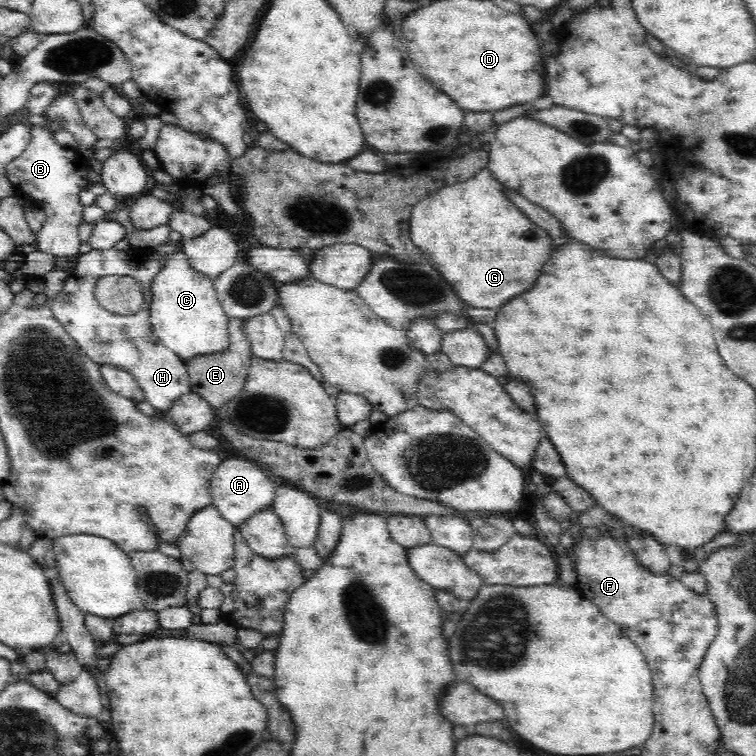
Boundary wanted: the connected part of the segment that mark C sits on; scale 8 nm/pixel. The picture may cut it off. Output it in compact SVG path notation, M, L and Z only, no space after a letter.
M183 249L167 255L167 264L153 280L150 291L152 304L149 317L152 331L156 339L177 354L184 363L196 356L228 350L230 318L217 299L213 280L192 270Z

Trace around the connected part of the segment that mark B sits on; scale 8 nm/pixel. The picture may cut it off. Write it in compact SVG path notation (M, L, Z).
M30 125L30 144L18 158L6 165L5 176L14 187L14 196L32 201L36 209L46 213L44 227L37 233L37 250L56 257L71 257L83 244L79 228L86 208L81 204L79 194L87 188L89 176L79 167L78 151L58 145L53 133L46 127Z

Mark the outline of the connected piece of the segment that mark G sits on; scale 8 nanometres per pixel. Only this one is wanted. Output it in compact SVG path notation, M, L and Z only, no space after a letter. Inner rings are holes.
M487 166L464 181L464 184L460 182L456 186L440 188L434 195L419 202L412 210L410 218L410 239L422 250L424 256L428 256L438 266L444 280L452 284L456 296L466 306L472 308L496 308L532 288L554 248L552 238L540 226L532 224L510 200L506 200L502 184L494 180L494 175ZM482 242L484 242L484 258L470 260L470 254L478 252Z

